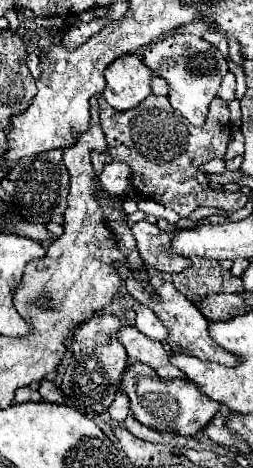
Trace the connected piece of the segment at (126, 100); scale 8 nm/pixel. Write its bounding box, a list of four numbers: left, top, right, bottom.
[103,54,157,110]

